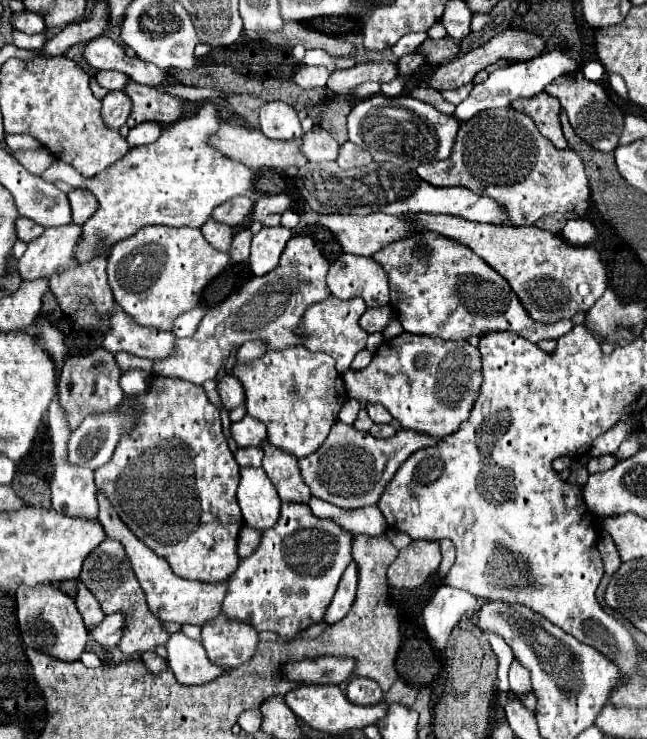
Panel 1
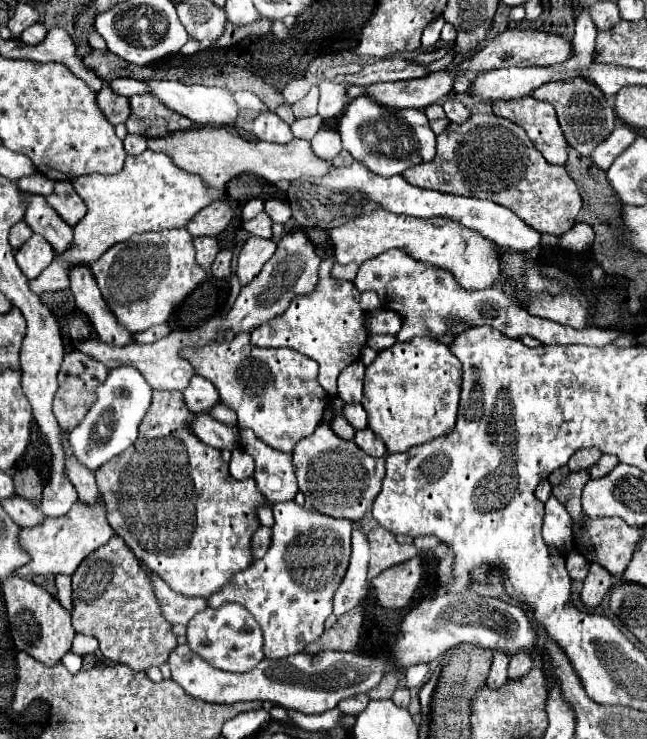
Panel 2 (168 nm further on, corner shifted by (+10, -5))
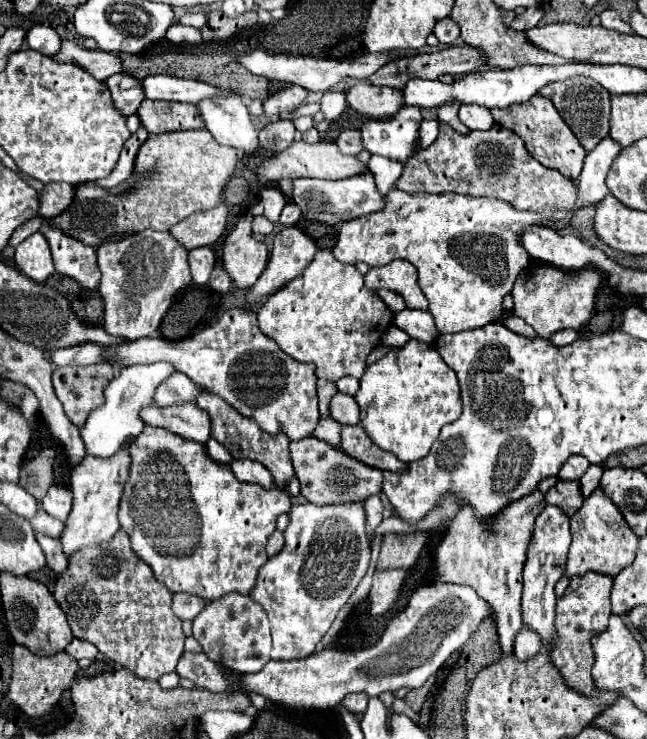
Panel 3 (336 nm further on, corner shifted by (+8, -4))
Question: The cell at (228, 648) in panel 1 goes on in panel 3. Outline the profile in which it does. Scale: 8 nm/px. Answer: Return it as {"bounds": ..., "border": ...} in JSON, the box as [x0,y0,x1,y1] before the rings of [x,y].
{"bounds":[193,592,271,674],"border":[[[231,592],[231,596],[221,596],[219,600],[207,602],[203,612],[193,620],[193,636],[213,662],[241,674],[259,672],[271,660],[269,620],[261,604],[255,604],[251,596],[239,596]]]}

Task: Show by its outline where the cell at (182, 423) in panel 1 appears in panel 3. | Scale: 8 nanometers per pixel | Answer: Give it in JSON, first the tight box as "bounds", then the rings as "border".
{"bounds":[119,426,291,600],"border":[[[145,426],[143,434],[137,436],[137,440],[131,444],[131,458],[133,458],[133,464],[131,464],[131,474],[129,474],[129,480],[127,480],[127,486],[125,486],[125,492],[123,492],[123,498],[121,498],[121,508],[119,508],[119,522],[121,522],[121,528],[129,534],[131,538],[131,548],[133,552],[145,560],[151,570],[155,572],[155,578],[159,578],[159,582],[163,582],[171,592],[187,592],[187,594],[195,594],[195,596],[201,596],[203,600],[217,600],[225,594],[231,594],[231,592],[239,592],[239,594],[249,594],[251,588],[255,588],[255,582],[257,582],[257,574],[259,574],[259,568],[267,562],[267,552],[265,552],[265,544],[267,544],[267,538],[275,532],[275,524],[277,524],[277,516],[279,514],[287,514],[291,510],[291,498],[285,490],[263,490],[261,486],[257,484],[247,484],[247,482],[239,482],[235,478],[235,474],[231,472],[229,466],[217,466],[207,454],[205,454],[205,446],[201,442],[193,442],[193,440],[185,440],[181,436],[175,436],[171,432],[165,432],[163,428],[151,428],[151,426]]]}

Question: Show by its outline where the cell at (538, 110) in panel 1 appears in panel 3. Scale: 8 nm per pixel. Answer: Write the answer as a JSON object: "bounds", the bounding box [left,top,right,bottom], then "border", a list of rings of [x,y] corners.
{"bounds":[491,94,587,180],"border":[[[535,94],[529,102],[523,104],[511,104],[507,108],[493,108],[491,110],[495,122],[511,132],[515,132],[517,136],[523,138],[527,152],[541,162],[547,168],[559,170],[563,176],[567,176],[569,180],[577,180],[583,168],[583,160],[587,156],[587,152],[583,150],[583,146],[579,144],[579,140],[575,138],[575,134],[571,132],[571,128],[563,122],[563,118],[559,116],[559,112],[555,110],[553,102],[541,94]]]}

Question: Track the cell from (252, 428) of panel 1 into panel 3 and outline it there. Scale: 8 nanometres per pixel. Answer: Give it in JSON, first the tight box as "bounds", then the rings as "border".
{"bounds":[141,402,211,442],"border":[[[195,402],[175,404],[175,406],[167,406],[167,408],[161,408],[157,404],[145,406],[141,412],[141,420],[149,426],[165,428],[187,440],[195,440],[195,442],[209,440],[211,422],[207,418],[207,412],[199,410],[195,406]]]}

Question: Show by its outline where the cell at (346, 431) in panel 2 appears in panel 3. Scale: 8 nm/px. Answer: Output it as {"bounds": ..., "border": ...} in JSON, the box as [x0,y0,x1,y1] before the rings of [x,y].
{"bounds":[313,416,341,446],"border":[[[321,416],[313,436],[319,438],[319,440],[325,440],[325,442],[331,444],[331,446],[335,446],[335,444],[339,444],[339,438],[341,438],[339,432],[341,432],[341,424],[339,424],[339,422],[331,420],[329,416]]]}

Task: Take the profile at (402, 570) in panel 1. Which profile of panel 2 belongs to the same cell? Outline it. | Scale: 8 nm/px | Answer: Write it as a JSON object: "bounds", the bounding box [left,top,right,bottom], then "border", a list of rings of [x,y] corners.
{"bounds":[371,557,425,609],"border":[[[413,557],[405,563],[393,565],[391,569],[379,573],[371,581],[379,605],[395,609],[405,607],[411,601],[415,589],[419,587],[419,581],[423,577],[423,567],[425,561],[421,557]]]}

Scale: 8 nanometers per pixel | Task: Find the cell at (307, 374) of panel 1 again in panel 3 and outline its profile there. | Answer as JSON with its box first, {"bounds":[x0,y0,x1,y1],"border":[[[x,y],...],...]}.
{"bounds":[107,308,319,440],"border":[[[233,308],[215,324],[179,342],[169,342],[161,336],[147,336],[133,342],[107,346],[107,352],[111,352],[111,364],[121,368],[159,360],[175,364],[175,368],[187,374],[195,384],[199,384],[199,388],[221,396],[239,414],[255,418],[257,424],[269,434],[285,432],[289,440],[303,440],[311,436],[317,426],[319,410],[315,366],[297,362],[281,352],[281,348],[259,330],[253,310]]]}

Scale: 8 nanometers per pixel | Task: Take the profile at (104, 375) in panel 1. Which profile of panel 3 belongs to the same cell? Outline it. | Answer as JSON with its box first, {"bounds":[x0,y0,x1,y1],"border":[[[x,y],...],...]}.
{"bounds":[53,364,113,428],"border":[[[111,364],[63,366],[53,372],[55,394],[67,418],[81,428],[87,416],[103,404],[103,390],[113,380]]]}

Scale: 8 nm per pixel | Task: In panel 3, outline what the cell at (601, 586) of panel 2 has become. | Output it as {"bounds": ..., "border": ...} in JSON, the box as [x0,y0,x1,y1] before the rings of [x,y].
{"bounds":[549,572,613,694],"border":[[[587,572],[587,576],[575,576],[569,582],[565,594],[557,598],[557,608],[555,608],[557,642],[555,642],[555,652],[549,652],[549,658],[555,670],[561,672],[565,684],[579,694],[593,694],[597,690],[595,682],[591,680],[591,666],[593,666],[591,638],[597,636],[599,632],[605,632],[607,628],[611,616],[611,600],[609,600],[611,584],[613,578]]]}

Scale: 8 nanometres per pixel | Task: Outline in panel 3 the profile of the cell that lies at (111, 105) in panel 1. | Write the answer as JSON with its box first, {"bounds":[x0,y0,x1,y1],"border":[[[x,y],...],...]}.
{"bounds":[107,74,145,116],"border":[[[115,74],[107,80],[111,96],[115,100],[115,108],[123,112],[123,116],[131,116],[137,112],[139,104],[145,100],[141,80],[129,74]]]}

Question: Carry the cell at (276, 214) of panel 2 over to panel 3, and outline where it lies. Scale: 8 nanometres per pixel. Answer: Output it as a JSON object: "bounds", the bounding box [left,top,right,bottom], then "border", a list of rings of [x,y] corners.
{"bounds":[279,202,301,226],"border":[[[287,202],[287,204],[285,204],[285,208],[283,208],[283,212],[281,212],[279,222],[281,222],[283,226],[293,226],[293,224],[297,224],[297,220],[299,220],[299,218],[301,218],[299,206],[297,206],[297,204],[293,204],[293,202]]]}

